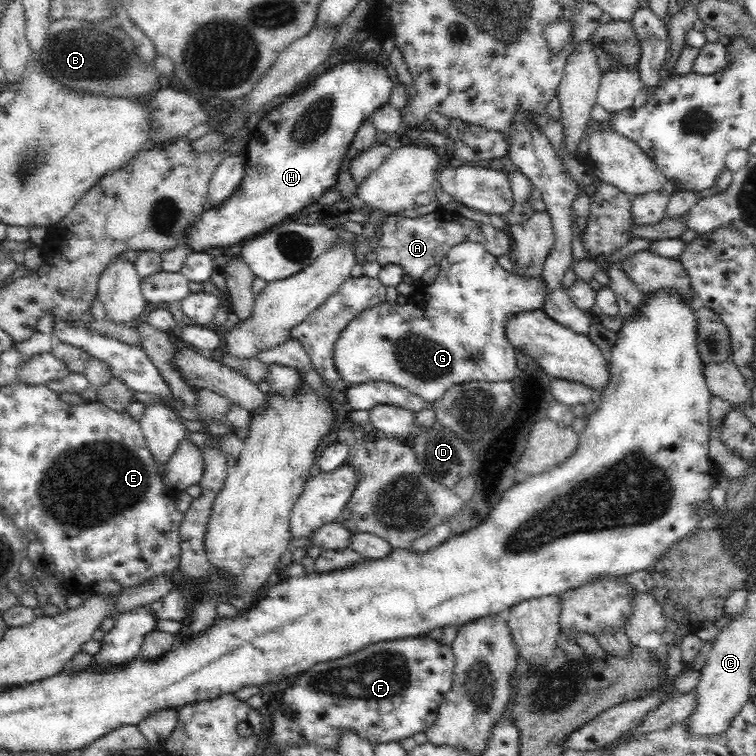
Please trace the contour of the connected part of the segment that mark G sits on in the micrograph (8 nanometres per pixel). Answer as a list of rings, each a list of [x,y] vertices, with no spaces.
[[[462,242],[453,246],[446,254],[446,257],[439,263],[439,272],[436,280],[431,286],[417,284],[415,292],[408,297],[408,301],[404,305],[396,304],[392,306],[390,302],[384,302],[376,308],[367,310],[366,313],[360,314],[350,325],[340,334],[336,346],[334,346],[334,361],[338,367],[338,372],[351,385],[366,384],[366,381],[384,381],[397,388],[404,388],[413,394],[416,394],[423,402],[433,404],[454,385],[463,384],[463,382],[480,381],[480,382],[498,382],[512,381],[518,374],[518,362],[516,361],[516,348],[510,343],[507,327],[509,321],[522,314],[522,312],[533,312],[532,310],[540,310],[545,304],[547,294],[547,285],[543,278],[523,278],[515,272],[506,272],[500,267],[497,258],[488,253],[480,243]]]

